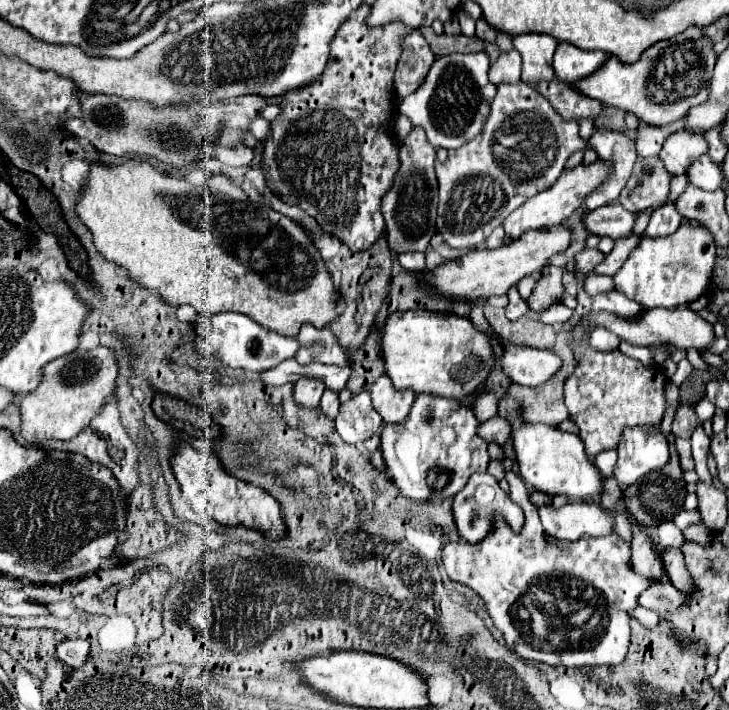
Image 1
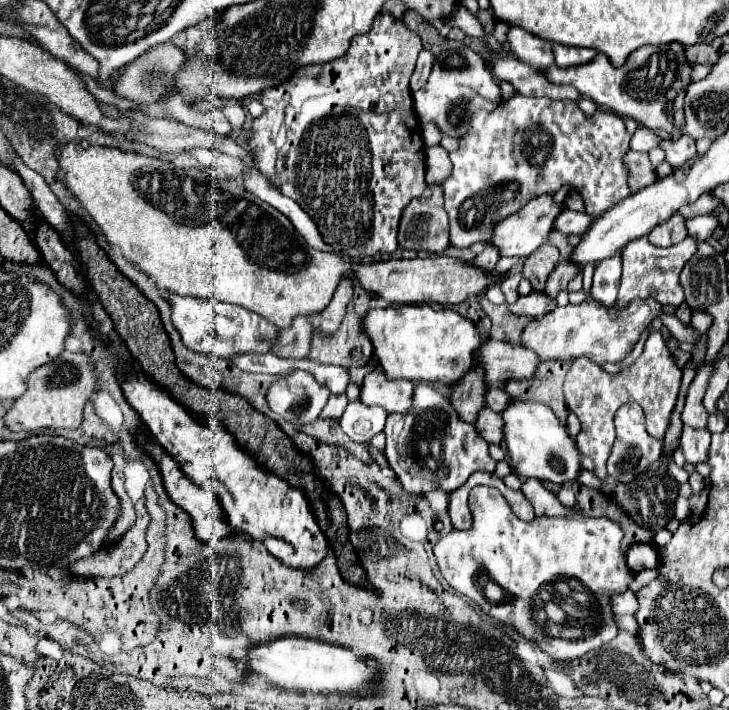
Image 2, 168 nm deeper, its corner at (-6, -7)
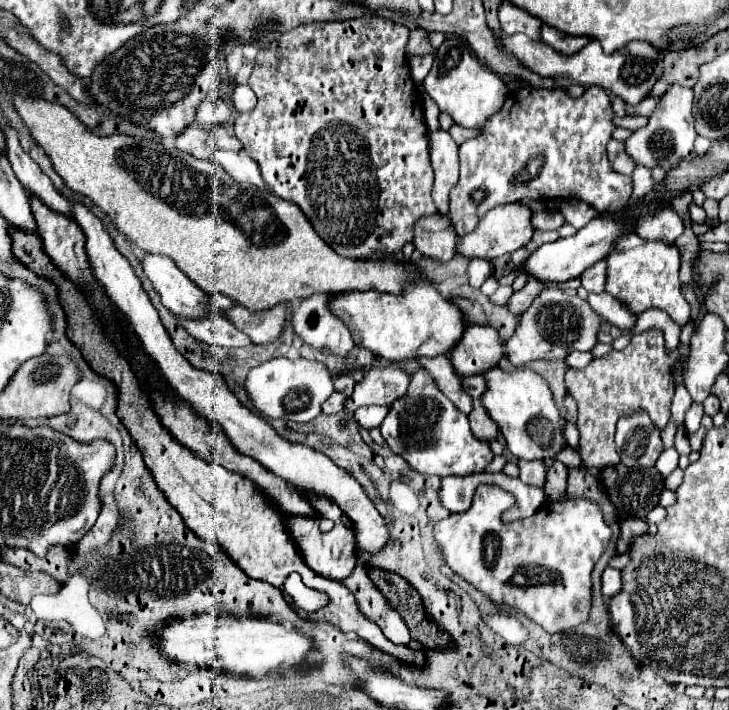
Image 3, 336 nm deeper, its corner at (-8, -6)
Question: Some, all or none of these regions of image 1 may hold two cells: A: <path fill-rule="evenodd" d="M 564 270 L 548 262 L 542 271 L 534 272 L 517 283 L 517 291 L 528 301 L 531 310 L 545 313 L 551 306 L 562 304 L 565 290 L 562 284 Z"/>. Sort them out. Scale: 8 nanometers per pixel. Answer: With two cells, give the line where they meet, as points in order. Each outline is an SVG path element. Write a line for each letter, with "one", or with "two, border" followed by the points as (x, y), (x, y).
A: two, border (542, 271), (542, 277), (528, 297), (528, 301)

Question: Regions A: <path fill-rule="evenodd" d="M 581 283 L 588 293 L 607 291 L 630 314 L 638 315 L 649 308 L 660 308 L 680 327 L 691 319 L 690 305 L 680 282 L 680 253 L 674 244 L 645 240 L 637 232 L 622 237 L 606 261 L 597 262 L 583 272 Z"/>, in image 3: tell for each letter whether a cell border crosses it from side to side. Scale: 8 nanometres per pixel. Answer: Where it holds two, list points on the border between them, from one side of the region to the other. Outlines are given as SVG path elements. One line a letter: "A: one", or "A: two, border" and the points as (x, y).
A: two, border (606, 261), (606, 276), (606, 290)

